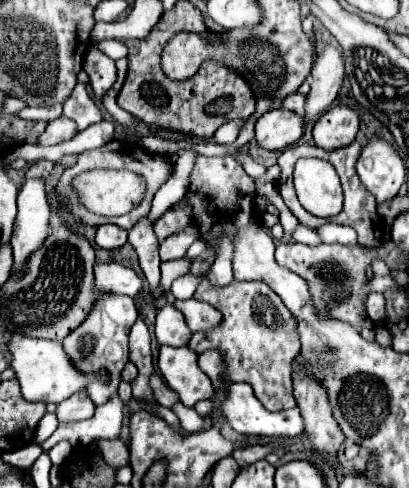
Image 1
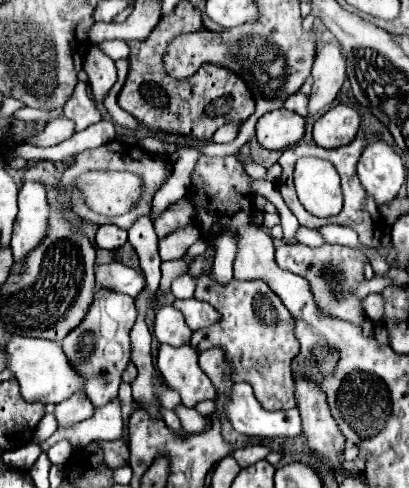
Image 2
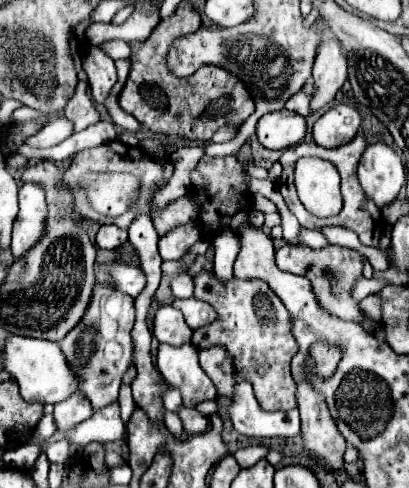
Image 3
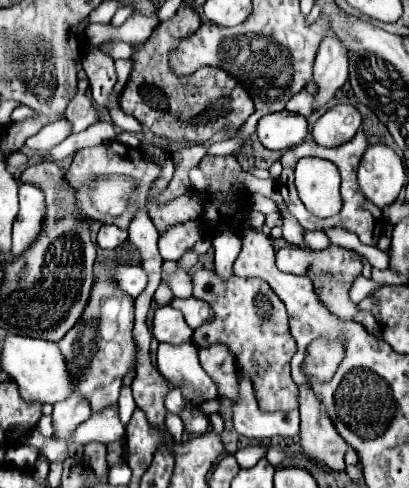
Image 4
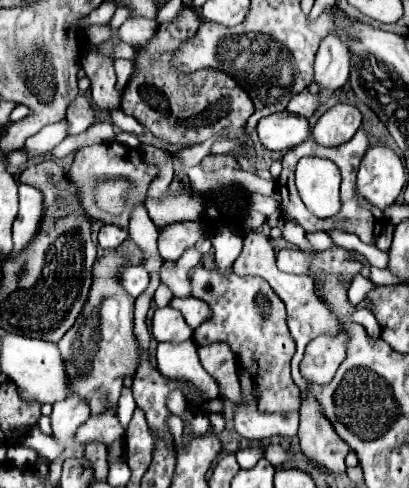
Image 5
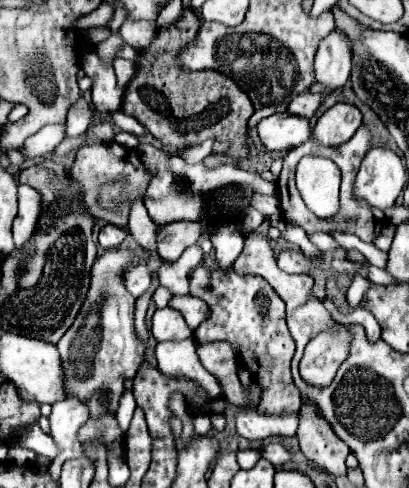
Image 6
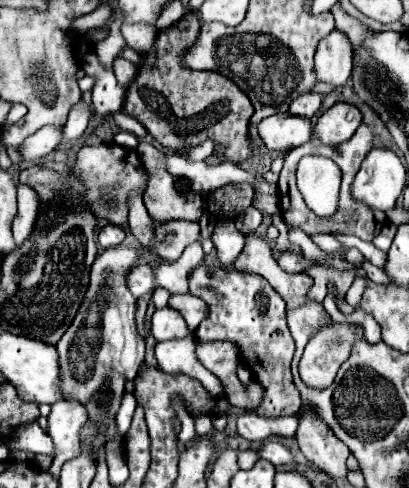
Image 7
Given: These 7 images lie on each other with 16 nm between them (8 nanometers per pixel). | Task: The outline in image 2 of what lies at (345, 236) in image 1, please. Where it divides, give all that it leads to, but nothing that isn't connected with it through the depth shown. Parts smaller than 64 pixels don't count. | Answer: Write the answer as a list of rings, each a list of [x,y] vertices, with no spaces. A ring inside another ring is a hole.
[[[326,224],[322,228],[318,228],[320,236],[324,238],[324,242],[330,242],[330,244],[346,244],[346,246],[358,246],[362,250],[366,250],[370,254],[370,248],[362,246],[356,238],[356,232],[348,226],[336,226],[336,224]]]

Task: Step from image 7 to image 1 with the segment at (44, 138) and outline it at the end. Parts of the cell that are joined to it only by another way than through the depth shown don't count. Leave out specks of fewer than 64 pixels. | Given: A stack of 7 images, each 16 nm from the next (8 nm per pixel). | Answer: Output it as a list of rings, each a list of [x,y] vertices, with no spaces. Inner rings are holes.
[[[60,116],[60,118],[56,118],[56,120],[52,120],[52,122],[48,124],[48,128],[46,128],[44,134],[40,136],[38,144],[42,144],[42,146],[60,144],[60,142],[64,142],[64,140],[74,138],[76,134],[78,134],[76,122],[70,120],[70,118],[66,118],[66,116]]]

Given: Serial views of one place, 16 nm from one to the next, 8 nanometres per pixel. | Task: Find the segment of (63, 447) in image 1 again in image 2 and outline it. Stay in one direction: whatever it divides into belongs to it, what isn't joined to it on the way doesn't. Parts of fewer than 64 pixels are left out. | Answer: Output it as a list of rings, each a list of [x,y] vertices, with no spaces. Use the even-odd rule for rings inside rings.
[[[62,440],[62,442],[54,444],[54,446],[48,450],[48,456],[50,456],[52,464],[64,464],[64,462],[70,458],[70,452],[72,452],[72,448],[70,448],[70,442]]]

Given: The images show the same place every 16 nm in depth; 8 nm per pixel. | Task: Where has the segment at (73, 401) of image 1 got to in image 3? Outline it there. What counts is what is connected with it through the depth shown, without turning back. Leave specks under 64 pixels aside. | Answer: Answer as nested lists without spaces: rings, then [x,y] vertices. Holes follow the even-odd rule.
[[[74,392],[68,400],[54,406],[54,420],[58,430],[70,430],[78,422],[84,422],[94,414],[90,400],[82,392]]]

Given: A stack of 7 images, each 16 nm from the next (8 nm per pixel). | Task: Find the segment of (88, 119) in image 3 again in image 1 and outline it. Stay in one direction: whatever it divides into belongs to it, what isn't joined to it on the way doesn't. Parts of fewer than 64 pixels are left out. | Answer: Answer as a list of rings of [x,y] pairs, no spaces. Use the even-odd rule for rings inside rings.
[[[76,84],[72,94],[66,98],[64,114],[78,124],[78,130],[84,130],[90,124],[96,124],[96,122],[104,120],[100,108],[94,104],[94,100],[90,98],[84,84]]]

